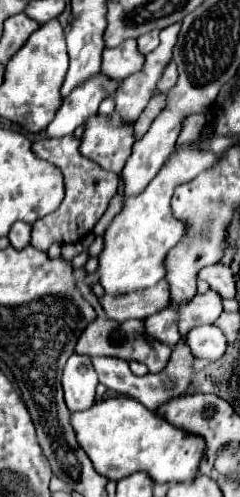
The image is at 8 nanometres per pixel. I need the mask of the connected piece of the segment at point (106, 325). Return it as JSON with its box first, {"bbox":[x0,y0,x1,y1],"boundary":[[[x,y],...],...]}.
{"bbox":[75,270,171,372],"boundary":[[[75,270],[75,282],[81,290],[81,294],[87,298],[87,302],[95,308],[97,312],[97,318],[95,322],[91,322],[91,326],[87,326],[87,330],[83,330],[79,342],[77,342],[77,348],[75,352],[77,354],[87,354],[87,356],[115,356],[115,358],[121,358],[121,360],[137,360],[137,362],[143,362],[149,372],[161,372],[167,362],[169,362],[169,356],[171,356],[171,348],[155,338],[151,338],[147,332],[145,332],[145,326],[143,326],[143,320],[125,320],[125,322],[117,322],[117,320],[111,320],[107,316],[107,312],[103,310],[103,306],[99,304],[99,298],[93,294],[91,286],[89,286],[89,274],[85,270]]]}

